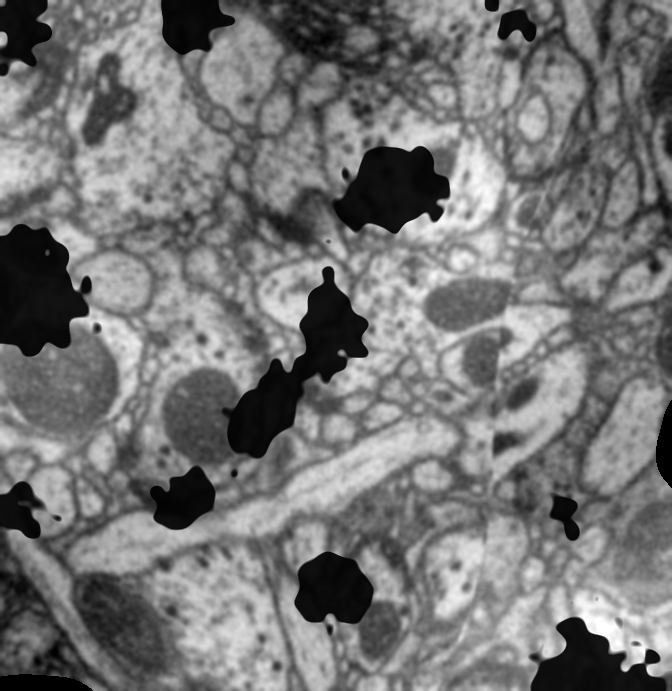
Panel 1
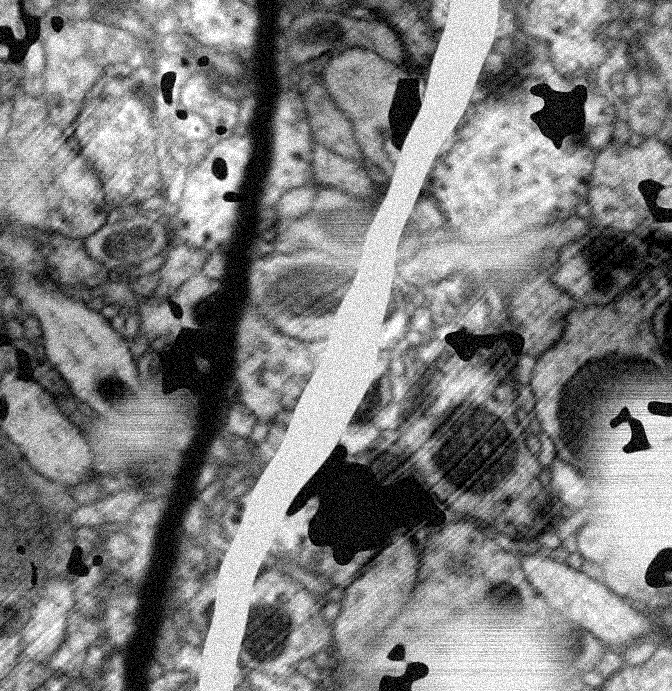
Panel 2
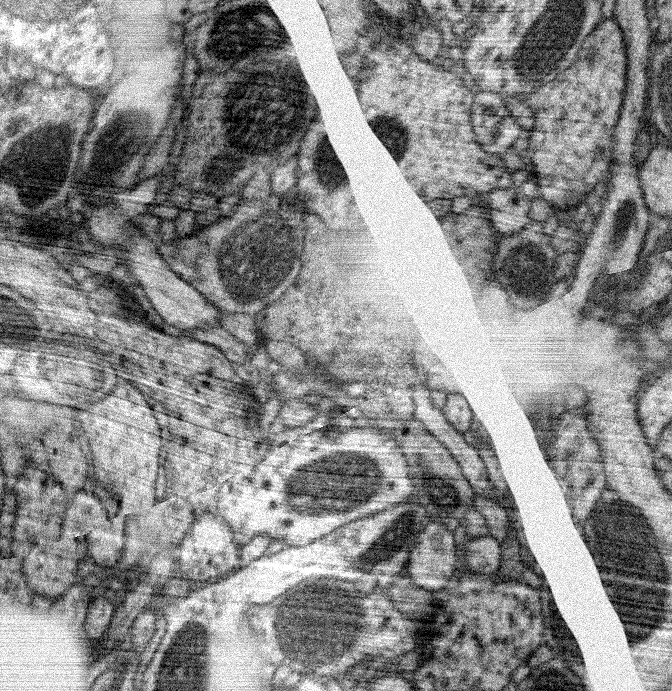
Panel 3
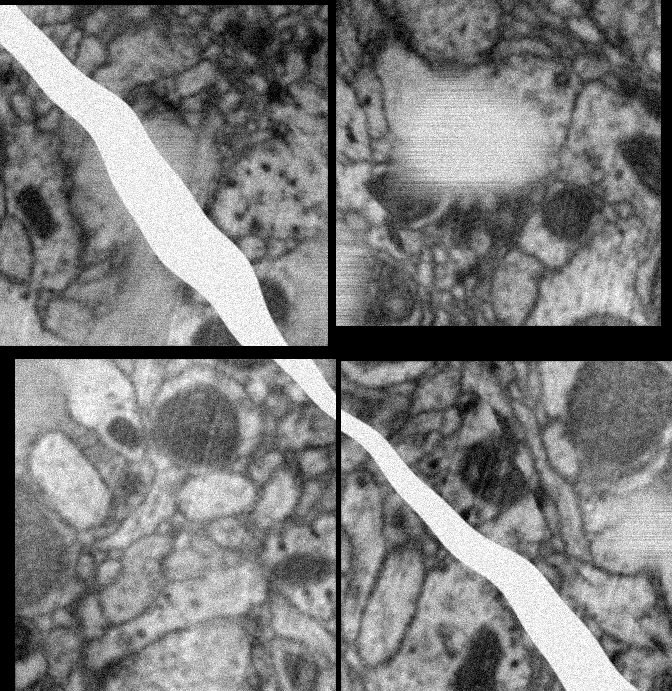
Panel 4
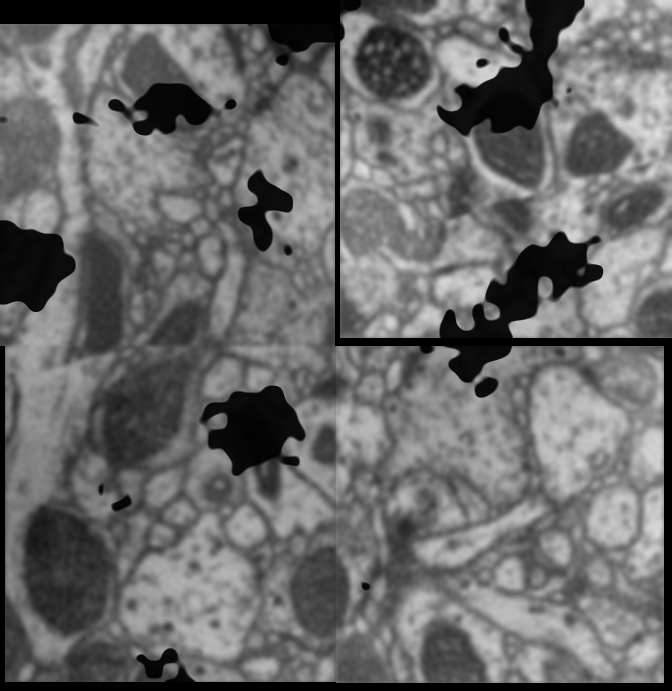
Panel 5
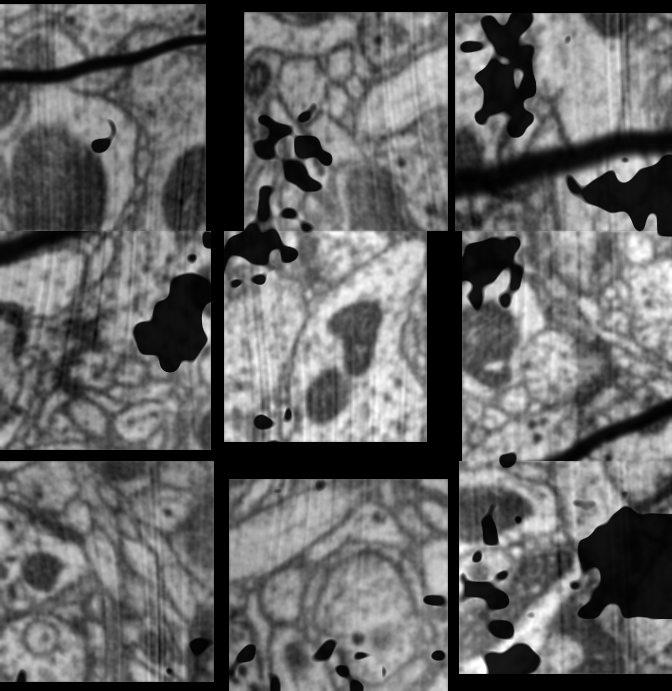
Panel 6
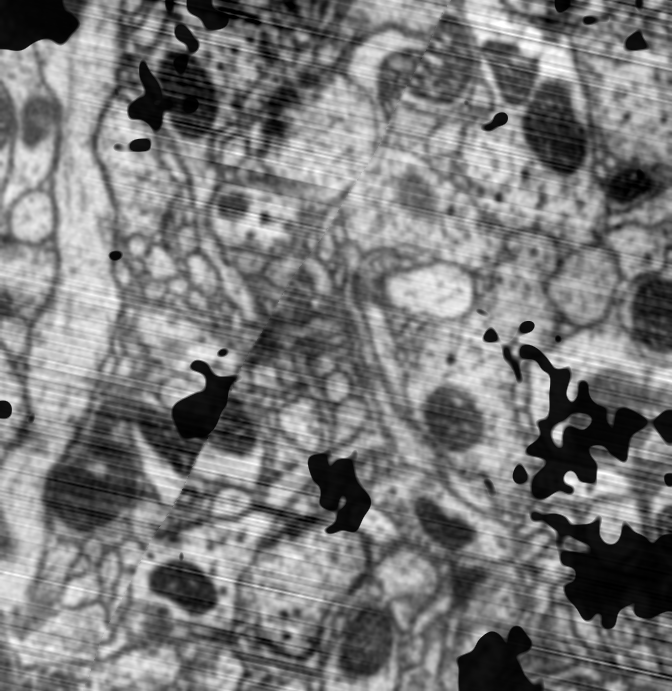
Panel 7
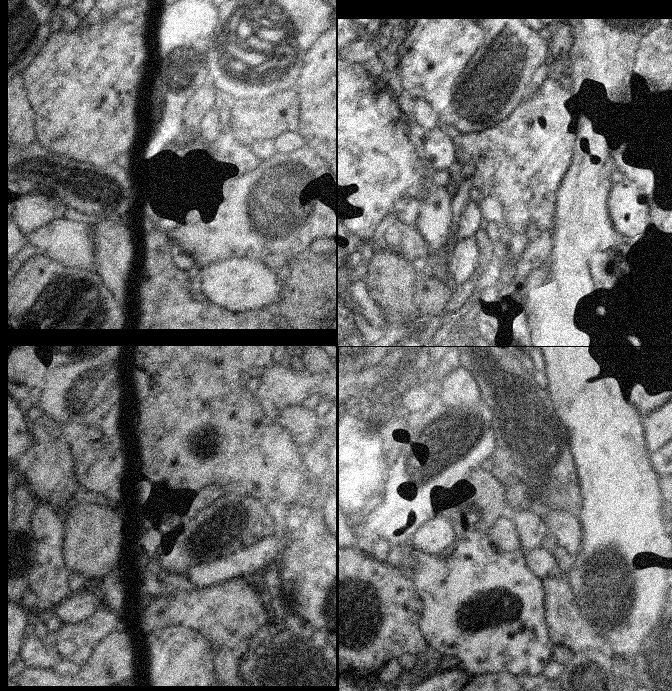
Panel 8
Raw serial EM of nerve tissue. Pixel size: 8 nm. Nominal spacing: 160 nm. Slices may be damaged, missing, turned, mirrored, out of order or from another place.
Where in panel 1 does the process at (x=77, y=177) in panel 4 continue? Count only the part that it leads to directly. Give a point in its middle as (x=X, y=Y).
(x=549, y=68)

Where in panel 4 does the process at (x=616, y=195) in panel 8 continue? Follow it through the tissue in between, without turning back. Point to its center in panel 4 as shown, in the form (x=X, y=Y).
(x=15, y=257)

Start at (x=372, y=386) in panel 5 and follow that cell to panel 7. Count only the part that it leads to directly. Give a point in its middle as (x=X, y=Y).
(x=350, y=417)

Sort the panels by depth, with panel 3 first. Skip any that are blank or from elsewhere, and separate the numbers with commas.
3, 5, 8, 7, 6, 1, 2, 4

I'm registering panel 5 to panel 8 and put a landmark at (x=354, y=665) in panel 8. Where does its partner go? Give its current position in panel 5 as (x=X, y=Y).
(x=321, y=646)

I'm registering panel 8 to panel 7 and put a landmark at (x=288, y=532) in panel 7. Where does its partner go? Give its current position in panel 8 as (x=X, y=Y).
(x=368, y=558)

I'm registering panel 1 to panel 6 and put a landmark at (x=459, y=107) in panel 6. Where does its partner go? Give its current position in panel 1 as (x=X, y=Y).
(x=483, y=18)

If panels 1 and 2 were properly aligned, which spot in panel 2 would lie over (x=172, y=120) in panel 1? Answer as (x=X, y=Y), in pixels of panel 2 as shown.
(x=488, y=149)

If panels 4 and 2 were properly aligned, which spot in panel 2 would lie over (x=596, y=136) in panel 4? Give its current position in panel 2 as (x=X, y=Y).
(x=618, y=179)

